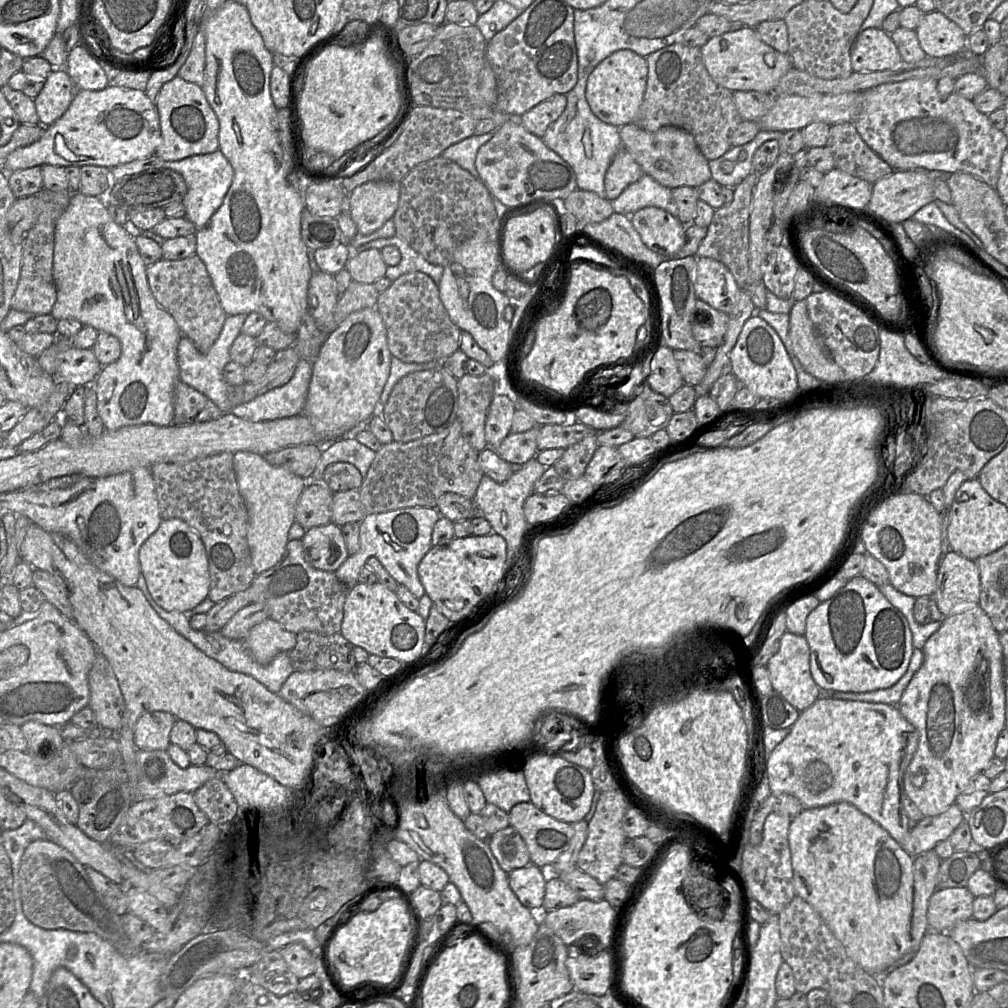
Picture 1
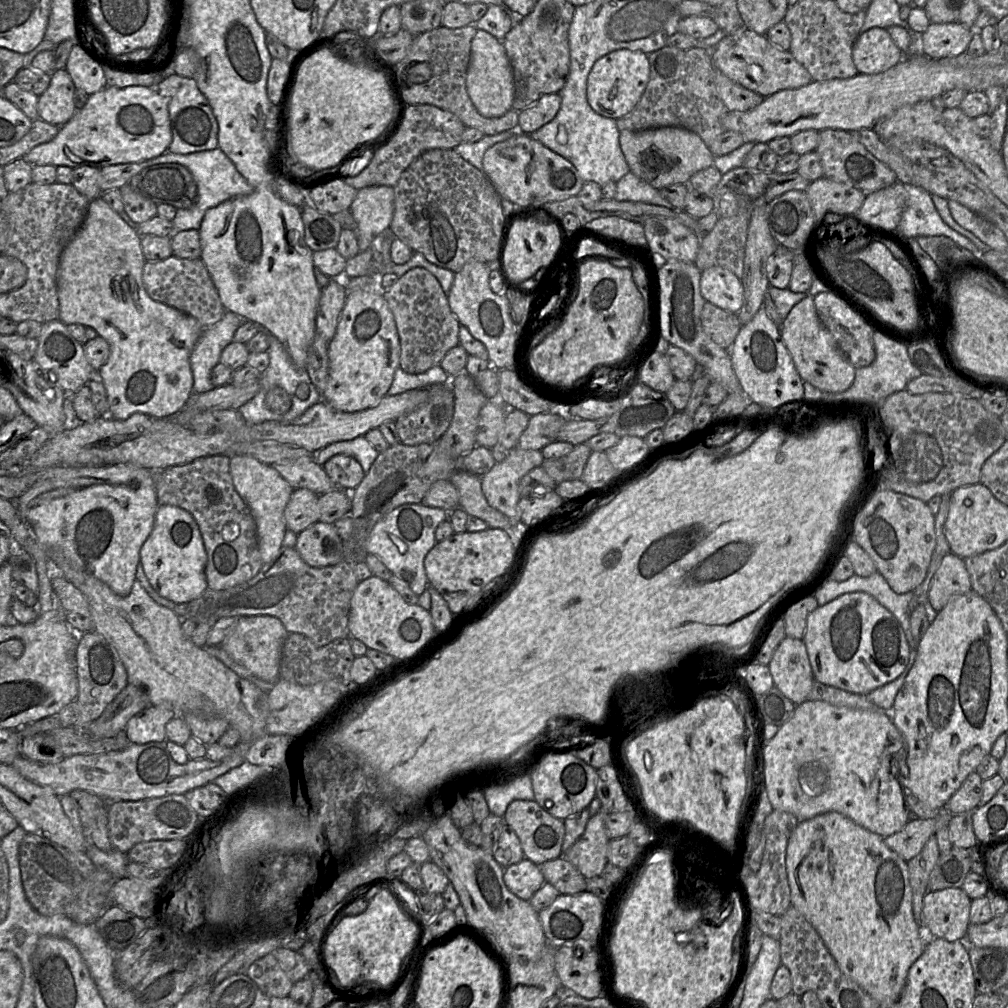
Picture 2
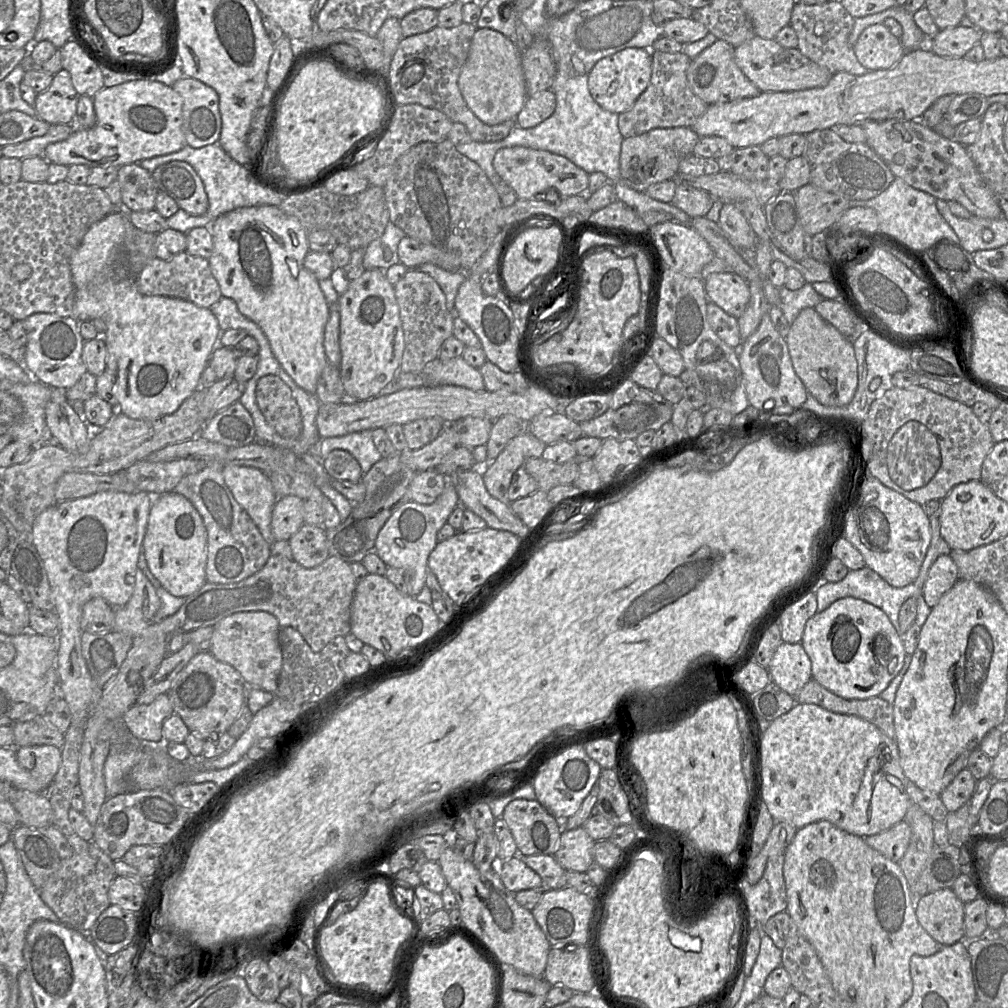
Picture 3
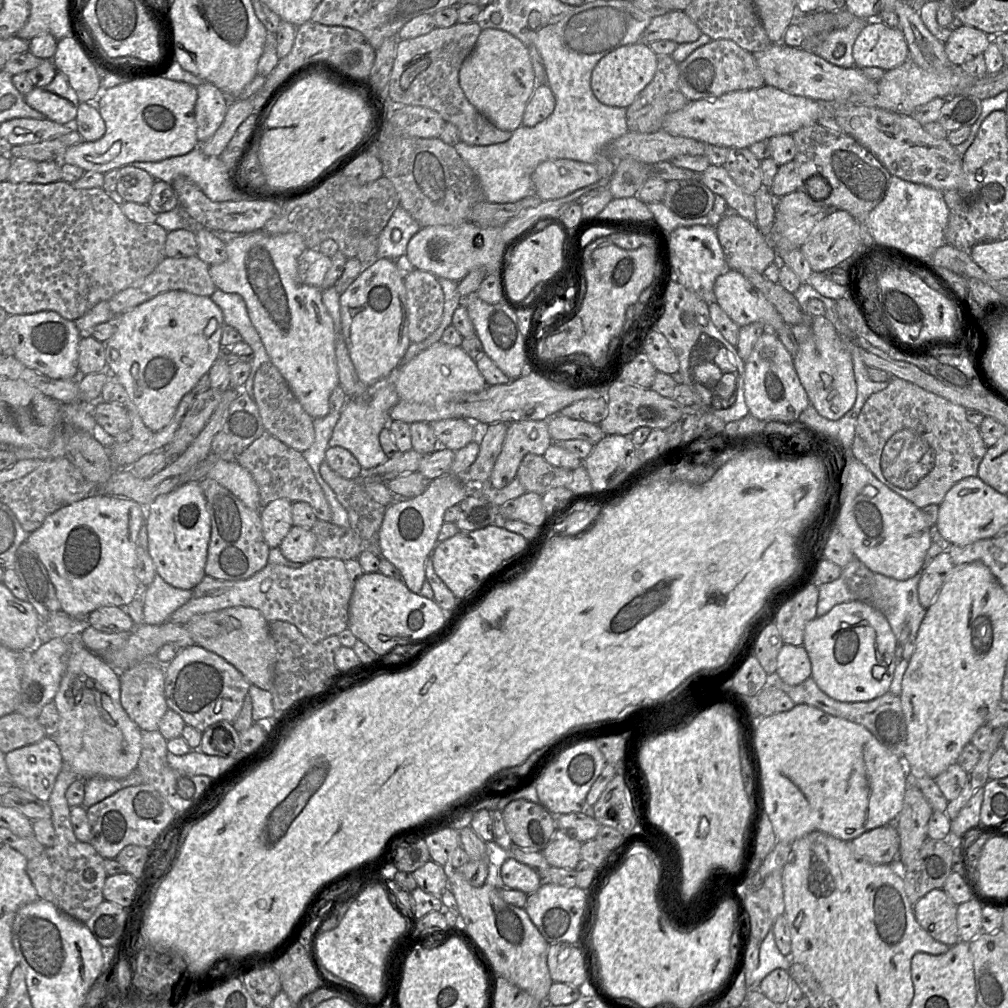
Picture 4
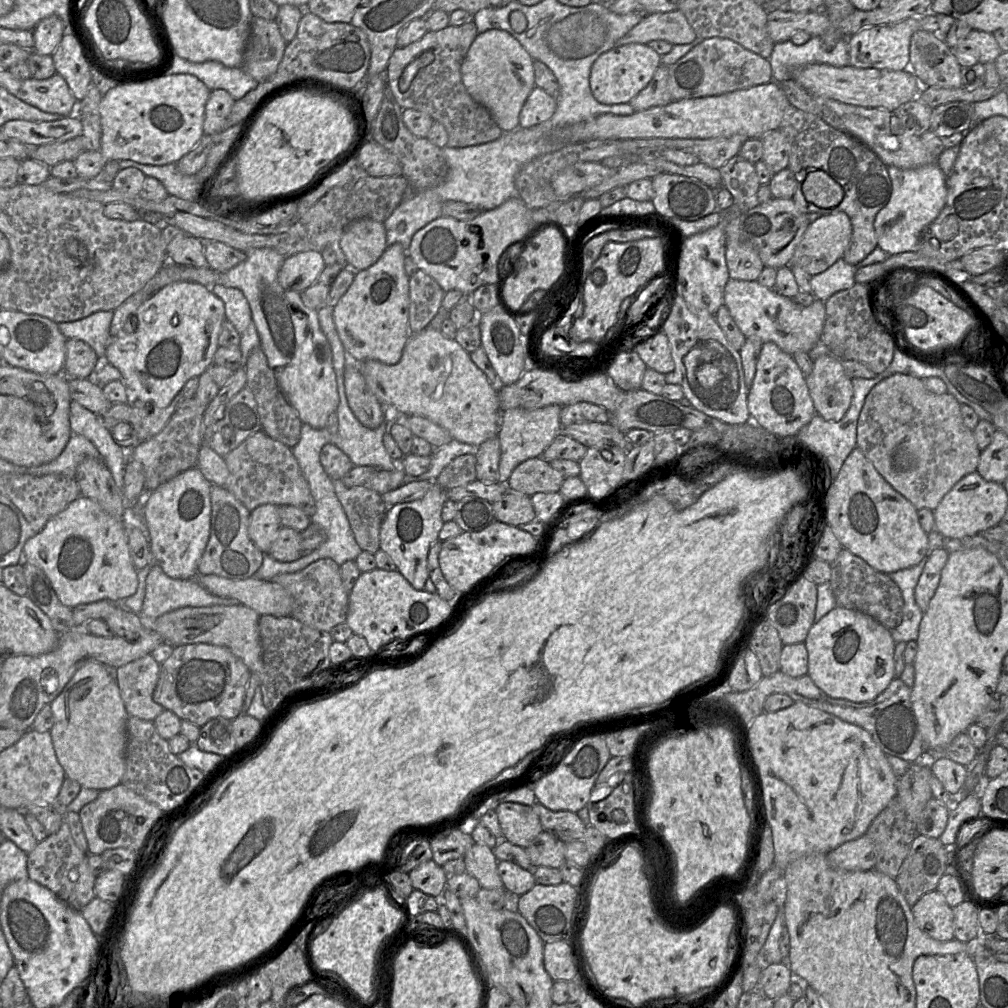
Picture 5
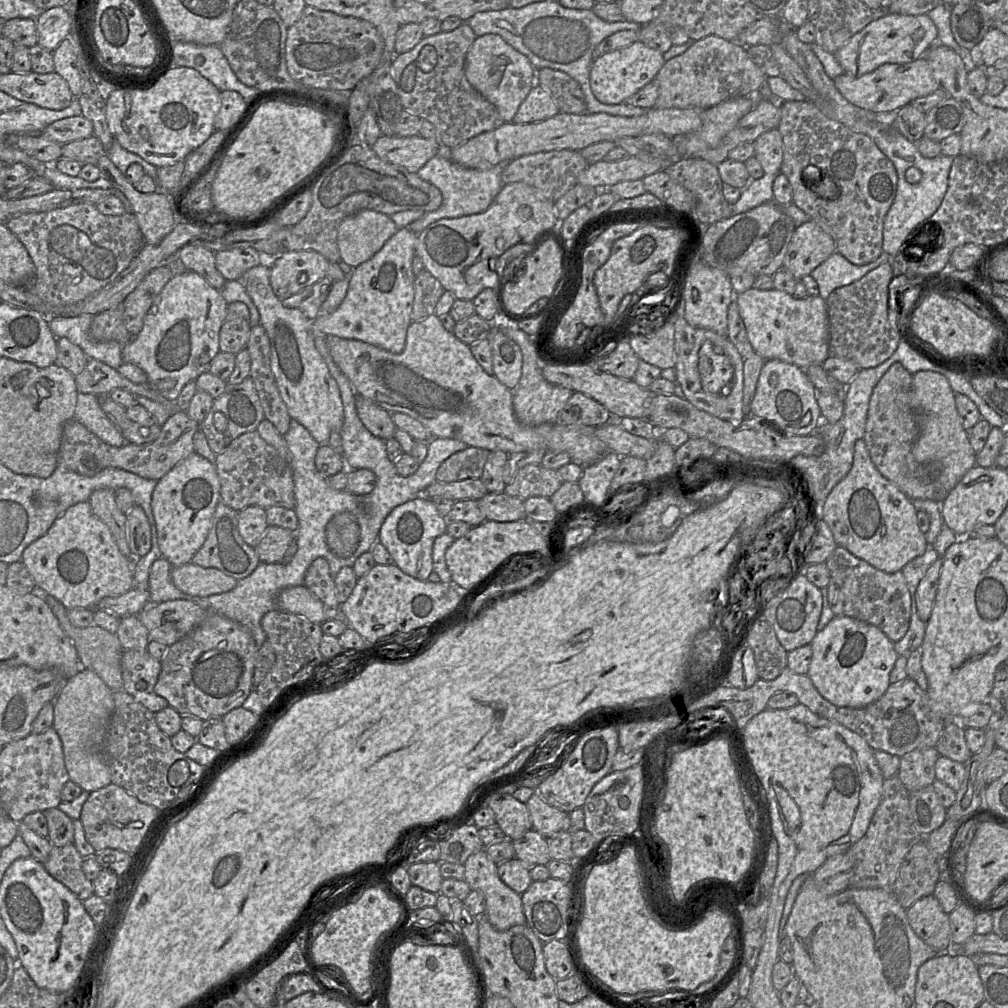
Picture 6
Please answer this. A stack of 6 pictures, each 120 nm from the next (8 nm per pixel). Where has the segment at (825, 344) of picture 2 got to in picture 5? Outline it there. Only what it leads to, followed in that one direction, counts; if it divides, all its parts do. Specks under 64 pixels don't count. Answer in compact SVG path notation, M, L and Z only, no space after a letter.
M833 354L816 358L806 382L816 413L827 421L841 420L851 405L853 384L840 359Z

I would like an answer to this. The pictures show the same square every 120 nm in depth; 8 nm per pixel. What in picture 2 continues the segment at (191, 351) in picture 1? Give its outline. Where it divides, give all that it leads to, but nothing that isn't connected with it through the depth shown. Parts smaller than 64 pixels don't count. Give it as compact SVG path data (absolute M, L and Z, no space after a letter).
M225 311L217 323L203 327L191 355L193 392L204 393L214 388L212 369L220 363L223 349L233 341L234 334L244 319L236 313Z

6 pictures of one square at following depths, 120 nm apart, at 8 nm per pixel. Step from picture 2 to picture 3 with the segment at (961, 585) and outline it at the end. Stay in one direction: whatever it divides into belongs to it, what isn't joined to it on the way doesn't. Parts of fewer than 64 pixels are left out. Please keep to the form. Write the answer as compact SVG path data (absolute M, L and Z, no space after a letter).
M940 555L930 567L922 588L926 604L932 608L941 596L959 580L959 572L950 555Z

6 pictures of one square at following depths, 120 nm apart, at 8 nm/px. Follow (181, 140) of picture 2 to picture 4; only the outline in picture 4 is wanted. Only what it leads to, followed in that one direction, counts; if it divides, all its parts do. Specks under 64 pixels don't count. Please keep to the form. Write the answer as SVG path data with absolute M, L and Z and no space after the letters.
M202 83L196 88L196 136L198 142L206 142L221 126L229 107L229 100L220 89L211 83Z

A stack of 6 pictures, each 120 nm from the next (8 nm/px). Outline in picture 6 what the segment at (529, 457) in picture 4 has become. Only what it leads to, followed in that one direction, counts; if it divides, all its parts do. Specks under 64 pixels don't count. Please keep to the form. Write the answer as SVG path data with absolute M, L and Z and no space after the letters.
M526 465L504 488L504 493L526 500L533 496L551 497L564 481L557 470L538 465Z

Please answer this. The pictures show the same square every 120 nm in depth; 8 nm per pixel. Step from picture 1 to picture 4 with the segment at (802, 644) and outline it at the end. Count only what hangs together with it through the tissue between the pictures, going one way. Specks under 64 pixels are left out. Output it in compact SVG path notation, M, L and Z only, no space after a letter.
M784 644L777 656L777 677L790 686L797 686L811 677L811 662L803 646Z

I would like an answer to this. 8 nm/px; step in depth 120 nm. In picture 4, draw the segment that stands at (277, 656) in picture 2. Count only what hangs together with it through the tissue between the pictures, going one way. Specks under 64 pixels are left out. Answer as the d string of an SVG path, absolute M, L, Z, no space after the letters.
M247 607L225 608L194 616L184 626L194 645L219 655L252 685L270 691L276 663L276 647L269 632L269 623L258 610Z

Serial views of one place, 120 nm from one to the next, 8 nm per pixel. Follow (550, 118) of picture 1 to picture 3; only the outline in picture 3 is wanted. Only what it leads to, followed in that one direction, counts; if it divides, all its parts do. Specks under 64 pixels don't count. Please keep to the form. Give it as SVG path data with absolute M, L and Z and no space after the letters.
M551 89L527 97L525 104L516 117L516 125L533 128L549 118L556 108L556 96Z

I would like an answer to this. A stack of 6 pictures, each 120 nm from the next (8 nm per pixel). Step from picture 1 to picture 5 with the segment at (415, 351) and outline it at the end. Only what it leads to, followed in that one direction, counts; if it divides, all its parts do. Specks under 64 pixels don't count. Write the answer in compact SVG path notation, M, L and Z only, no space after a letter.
M417 270L409 278L409 328L411 333L425 329L438 313L444 291L423 270Z

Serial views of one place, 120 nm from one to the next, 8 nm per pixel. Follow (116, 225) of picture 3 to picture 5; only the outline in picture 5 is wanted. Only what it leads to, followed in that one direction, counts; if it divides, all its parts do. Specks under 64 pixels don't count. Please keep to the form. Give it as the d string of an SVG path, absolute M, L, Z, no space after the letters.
M190 281L171 283L150 296L136 311L137 327L132 333L123 333L112 339L106 349L105 362L116 367L131 395L153 406L166 408L186 382L200 377L214 360L219 347L218 338L226 320L223 301L211 289Z

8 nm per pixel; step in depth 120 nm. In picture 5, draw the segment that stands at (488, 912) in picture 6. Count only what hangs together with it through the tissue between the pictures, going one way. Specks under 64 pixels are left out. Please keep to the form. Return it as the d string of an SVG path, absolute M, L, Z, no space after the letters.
M474 843L465 853L466 872L475 877L481 888L505 890L505 886L497 872L498 860L493 849Z

